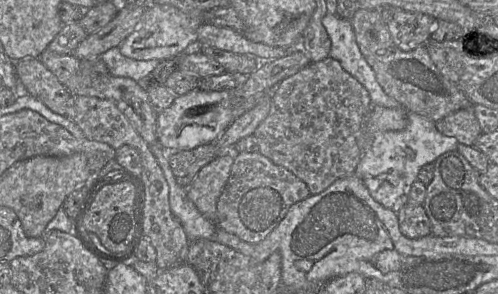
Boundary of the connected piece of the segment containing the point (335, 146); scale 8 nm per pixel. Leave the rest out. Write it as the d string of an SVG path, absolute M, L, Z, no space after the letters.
M328 57L277 85L270 112L253 135L260 154L292 172L308 186L311 195L317 195L336 180L355 174L362 157L357 132L371 107L366 88Z

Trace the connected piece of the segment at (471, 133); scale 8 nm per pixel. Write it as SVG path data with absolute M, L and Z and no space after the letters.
M473 106L452 112L435 123L440 133L454 137L460 144L469 146L474 146L482 133Z

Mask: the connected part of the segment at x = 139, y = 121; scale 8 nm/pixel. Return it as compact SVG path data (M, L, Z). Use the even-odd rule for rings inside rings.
M46 49L41 53L39 59L72 96L89 96L113 101L149 145L158 143L156 134L158 113L153 109L143 83L127 77L114 76L109 72L98 77L83 76L80 72L81 60L74 54L58 54Z

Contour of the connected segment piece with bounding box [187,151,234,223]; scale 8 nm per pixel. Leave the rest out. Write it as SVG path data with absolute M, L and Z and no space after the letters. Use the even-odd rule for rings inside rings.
M232 151L221 153L200 169L187 188L189 199L199 212L215 223L217 202L229 179L233 162Z

